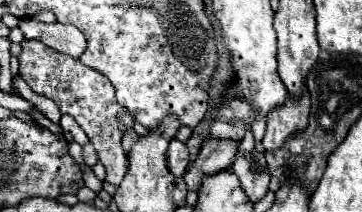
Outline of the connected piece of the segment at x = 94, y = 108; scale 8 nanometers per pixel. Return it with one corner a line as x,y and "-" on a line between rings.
22,41
22,55
20,59
20,77
28,83
28,87
52,99
62,115
72,115
82,131
88,135
90,143
94,145
98,159
106,167
106,181
112,185
120,185
128,169
128,157
122,151
122,137
126,129
134,127
134,117
116,101
112,83
98,71
82,65
78,59
70,55
62,55
44,43
38,41

